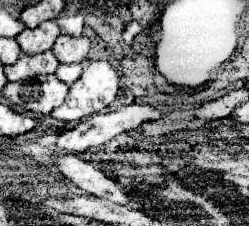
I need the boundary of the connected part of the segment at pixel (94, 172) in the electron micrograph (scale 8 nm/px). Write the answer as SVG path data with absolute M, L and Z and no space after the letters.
M59 154L55 156L53 164L65 178L69 178L81 190L117 204L127 202L125 190L115 180L107 178L95 162L87 162L75 154Z

